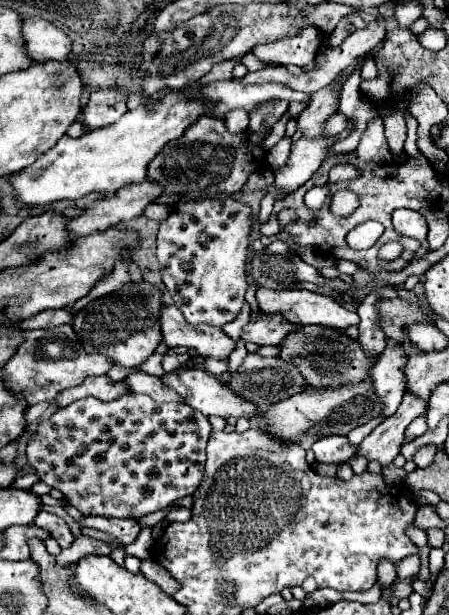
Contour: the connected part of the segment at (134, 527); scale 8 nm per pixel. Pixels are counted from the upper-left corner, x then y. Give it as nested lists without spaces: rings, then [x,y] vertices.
[[[84,517],[78,521],[80,527],[94,527],[100,529],[112,537],[116,537],[122,545],[128,545],[136,541],[140,533],[140,523],[132,519],[108,519],[108,517]]]

